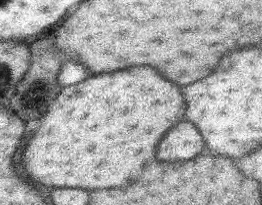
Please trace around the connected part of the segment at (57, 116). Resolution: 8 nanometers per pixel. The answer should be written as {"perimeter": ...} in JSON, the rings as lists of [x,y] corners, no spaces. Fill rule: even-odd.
{"perimeter":[[[128,67],[106,75],[88,77],[76,85],[64,87],[40,117],[40,127],[26,141],[20,165],[26,175],[46,187],[68,189],[108,189],[122,187],[142,169],[142,163],[156,151],[156,143],[166,129],[184,120],[180,91],[150,67]]]}

